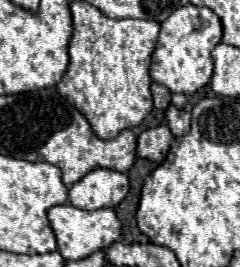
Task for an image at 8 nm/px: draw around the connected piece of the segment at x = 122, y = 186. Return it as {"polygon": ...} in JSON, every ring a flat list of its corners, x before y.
{"polygon":[[96,168,68,190,68,202,82,210,114,208,128,194,128,176,116,170]]}

